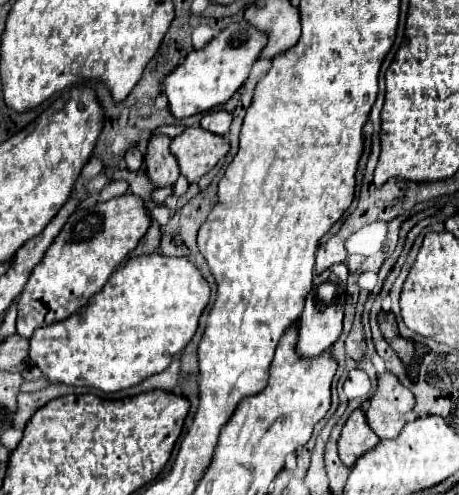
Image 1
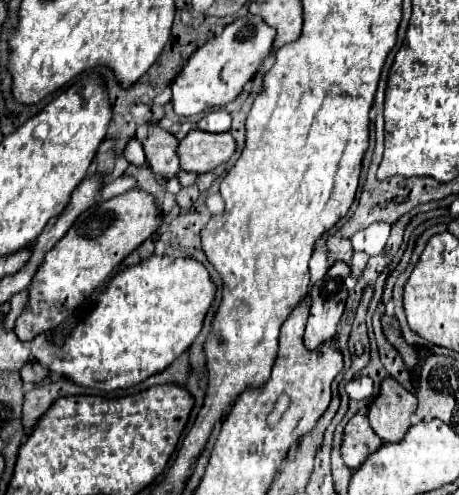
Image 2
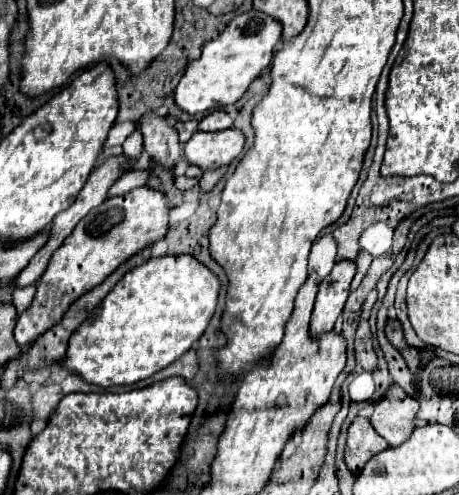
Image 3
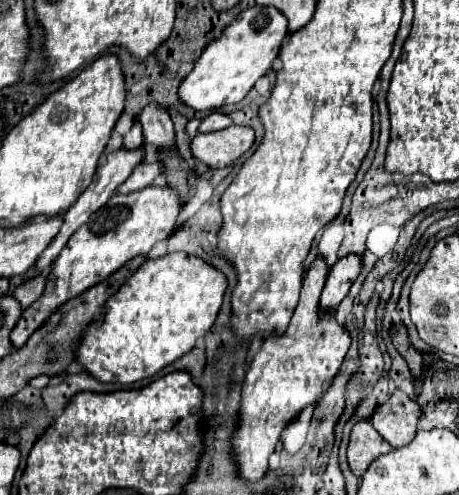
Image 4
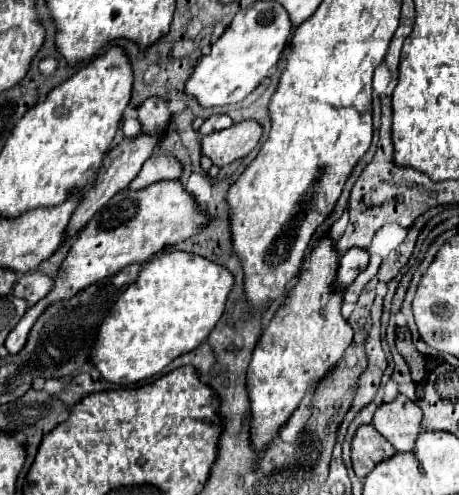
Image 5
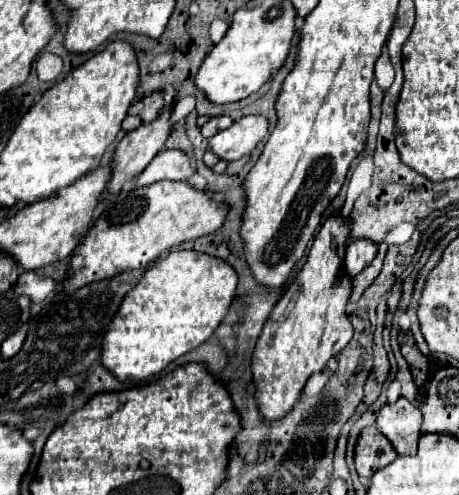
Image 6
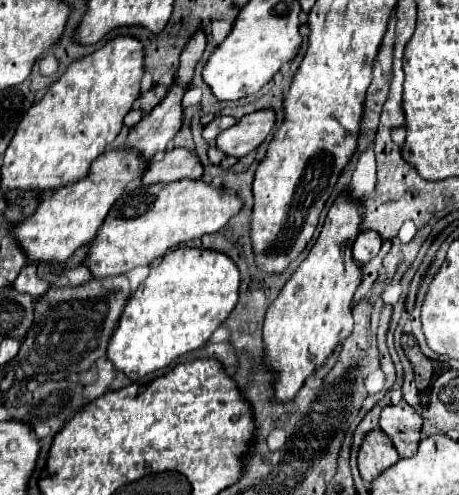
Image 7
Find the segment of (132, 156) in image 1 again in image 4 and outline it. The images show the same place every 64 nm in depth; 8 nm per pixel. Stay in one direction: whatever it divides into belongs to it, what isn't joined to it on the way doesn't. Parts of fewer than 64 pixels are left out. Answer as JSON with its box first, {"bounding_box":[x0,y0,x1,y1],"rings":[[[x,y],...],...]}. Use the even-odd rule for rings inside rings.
{"bounding_box":[124,120,144,148],"rings":[[[134,120],[134,124],[132,124],[132,128],[128,130],[128,134],[124,136],[124,148],[138,148],[140,144],[142,144],[144,140],[142,140],[142,128],[140,128],[140,122],[138,120]]]}

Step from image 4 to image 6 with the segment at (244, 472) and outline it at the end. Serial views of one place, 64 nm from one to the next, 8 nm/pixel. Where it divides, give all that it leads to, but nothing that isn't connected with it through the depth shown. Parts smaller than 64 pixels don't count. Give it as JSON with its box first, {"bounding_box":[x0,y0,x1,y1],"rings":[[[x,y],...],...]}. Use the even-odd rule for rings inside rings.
{"bounding_box":[252,212,354,422],"rings":[[[336,212],[330,214],[314,238],[304,266],[284,290],[282,298],[274,304],[258,338],[252,358],[252,372],[260,412],[268,422],[274,422],[290,412],[306,380],[314,372],[320,372],[328,360],[336,356],[352,338],[354,330],[346,314],[346,304],[352,294],[352,280],[342,274],[350,230],[350,220]]]}

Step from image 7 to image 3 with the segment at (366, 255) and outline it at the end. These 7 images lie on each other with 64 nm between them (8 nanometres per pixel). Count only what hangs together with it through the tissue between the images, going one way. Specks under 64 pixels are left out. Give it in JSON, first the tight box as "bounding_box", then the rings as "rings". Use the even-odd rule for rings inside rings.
{"bounding_box":[310,260,356,336],"rings":[[[342,260],[320,282],[320,290],[316,296],[312,322],[310,322],[312,336],[330,332],[334,328],[334,322],[350,294],[350,282],[354,274],[356,274],[356,264],[352,260]]]}

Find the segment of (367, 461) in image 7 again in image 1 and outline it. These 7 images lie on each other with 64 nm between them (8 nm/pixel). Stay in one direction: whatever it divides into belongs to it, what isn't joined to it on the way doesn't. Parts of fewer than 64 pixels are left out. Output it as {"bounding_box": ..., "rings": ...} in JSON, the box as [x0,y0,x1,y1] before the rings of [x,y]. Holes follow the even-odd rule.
{"bounding_box":[338,410,380,468],"rings":[[[354,410],[350,414],[350,418],[346,420],[346,424],[342,428],[342,434],[340,434],[340,440],[338,440],[340,460],[350,468],[352,464],[356,464],[356,460],[364,452],[374,448],[378,442],[380,442],[380,438],[368,426],[364,412]]]}

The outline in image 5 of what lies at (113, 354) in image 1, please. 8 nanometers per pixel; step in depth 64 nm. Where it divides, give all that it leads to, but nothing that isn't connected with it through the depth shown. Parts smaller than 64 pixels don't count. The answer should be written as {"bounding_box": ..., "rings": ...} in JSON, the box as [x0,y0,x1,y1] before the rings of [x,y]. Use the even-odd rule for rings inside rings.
{"bounding_box":[92,250,234,386],"rings":[[[174,250],[162,256],[154,256],[150,262],[142,266],[138,280],[120,294],[110,316],[102,322],[96,346],[92,350],[94,366],[106,380],[120,386],[134,384],[160,374],[174,358],[194,350],[208,338],[208,334],[214,330],[216,322],[224,312],[232,288],[234,288],[234,274],[222,264],[206,260],[198,254]]]}

